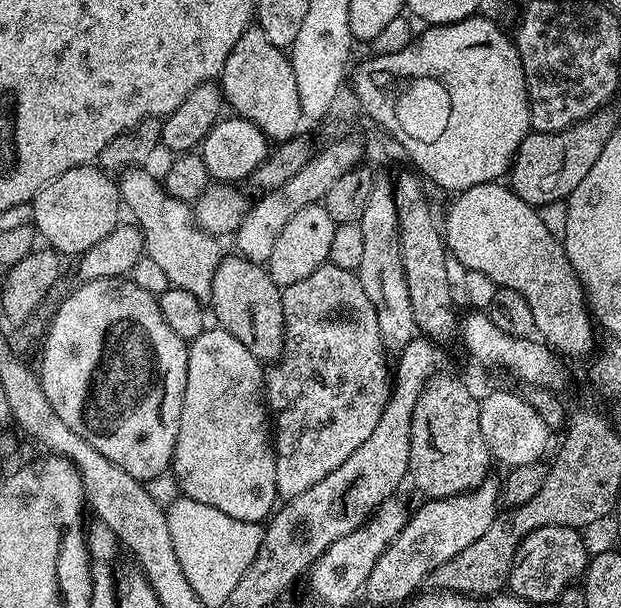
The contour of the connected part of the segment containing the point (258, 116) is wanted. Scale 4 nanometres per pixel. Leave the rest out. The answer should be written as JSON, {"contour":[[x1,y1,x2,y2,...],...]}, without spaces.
{"contour":[[253,24,234,44,222,68,218,85,233,115,252,121,273,143,297,137,302,123,297,81,291,71,289,55,281,47,266,40,266,32]]}

